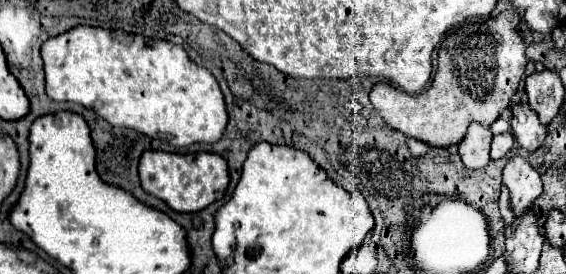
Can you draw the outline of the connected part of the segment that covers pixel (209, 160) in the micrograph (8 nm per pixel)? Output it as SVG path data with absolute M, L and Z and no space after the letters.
M146 151L140 159L140 181L146 193L162 199L168 207L182 213L202 211L210 203L222 199L226 195L230 173L226 159L218 153L164 153L164 151Z

